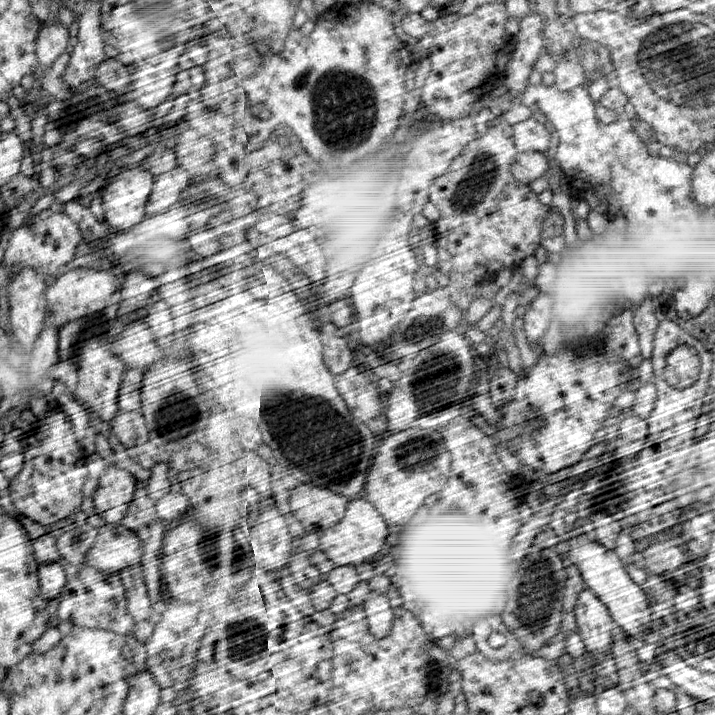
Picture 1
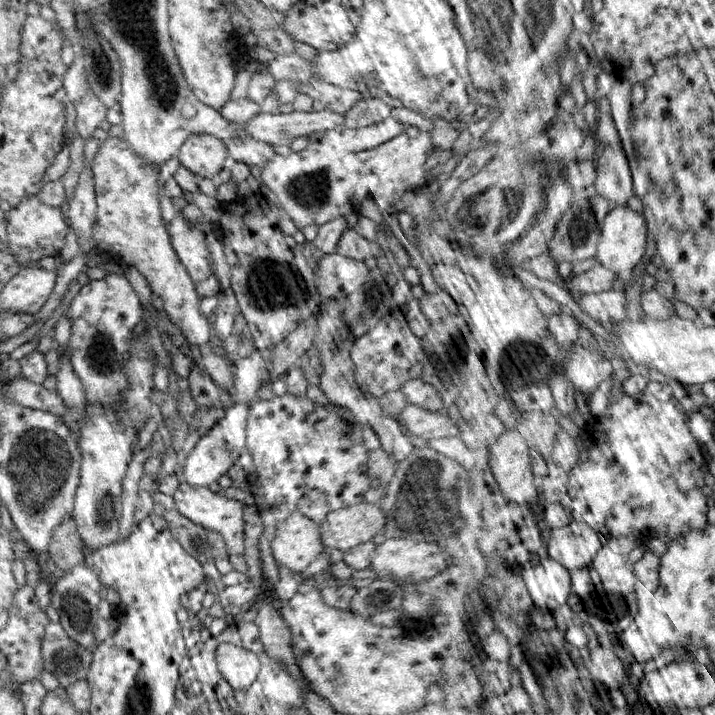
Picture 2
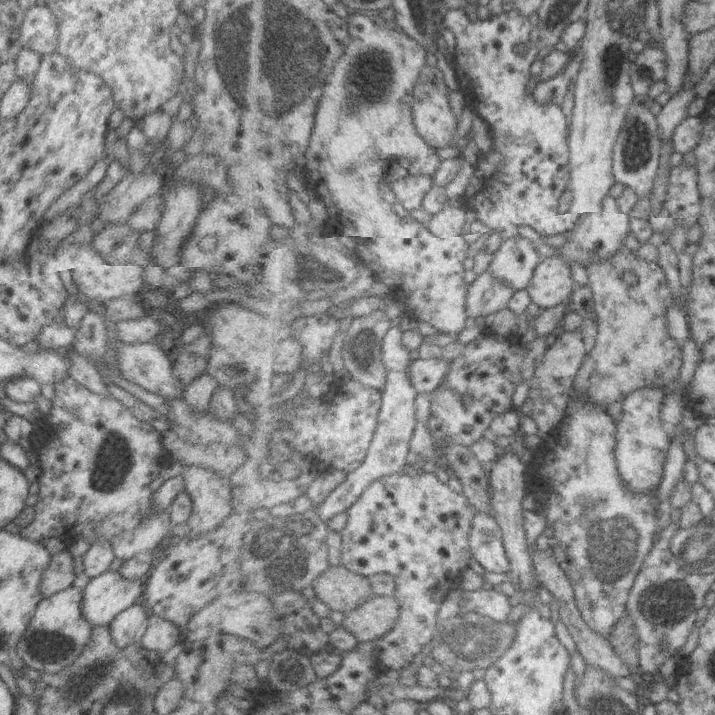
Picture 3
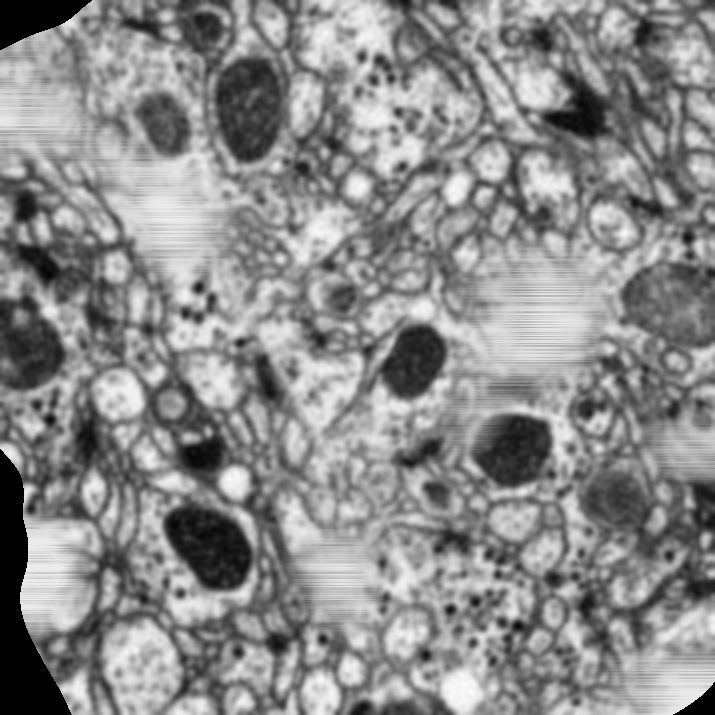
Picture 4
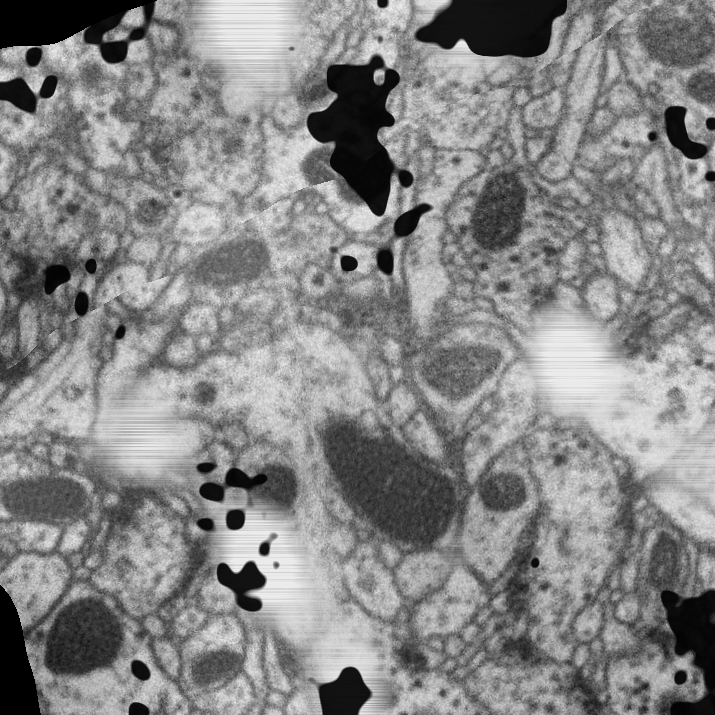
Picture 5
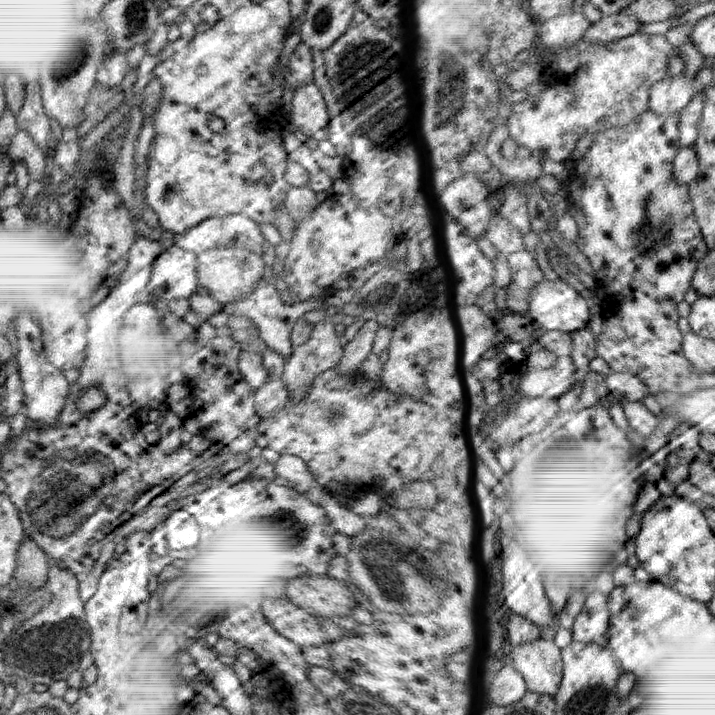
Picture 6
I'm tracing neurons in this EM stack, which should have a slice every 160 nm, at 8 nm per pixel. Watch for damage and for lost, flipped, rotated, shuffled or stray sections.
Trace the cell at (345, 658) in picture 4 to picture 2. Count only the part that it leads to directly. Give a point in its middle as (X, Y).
(547, 584)

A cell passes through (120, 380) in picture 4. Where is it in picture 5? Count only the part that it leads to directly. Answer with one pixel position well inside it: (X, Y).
(123, 284)

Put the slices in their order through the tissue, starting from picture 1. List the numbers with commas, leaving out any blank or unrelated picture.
1, 5, 2, 3, 6, 4

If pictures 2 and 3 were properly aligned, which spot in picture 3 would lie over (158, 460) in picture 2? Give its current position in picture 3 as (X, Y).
(547, 574)

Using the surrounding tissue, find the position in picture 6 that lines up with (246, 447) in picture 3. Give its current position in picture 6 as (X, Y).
(459, 468)

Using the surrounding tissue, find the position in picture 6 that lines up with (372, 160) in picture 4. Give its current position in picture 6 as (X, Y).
(286, 202)

